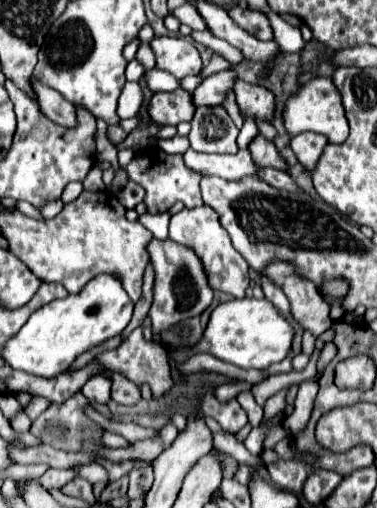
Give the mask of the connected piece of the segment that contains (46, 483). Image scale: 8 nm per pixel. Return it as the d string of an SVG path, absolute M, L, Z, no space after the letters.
M48 468L40 478L38 482L44 486L44 488L62 488L66 482L70 482L72 478L76 476L76 472L72 468Z

